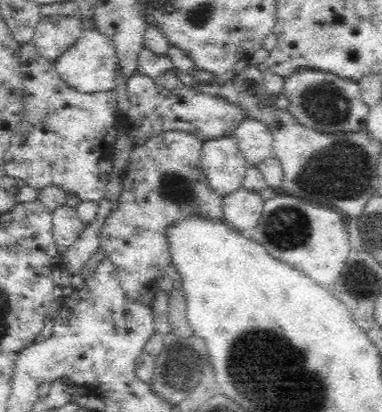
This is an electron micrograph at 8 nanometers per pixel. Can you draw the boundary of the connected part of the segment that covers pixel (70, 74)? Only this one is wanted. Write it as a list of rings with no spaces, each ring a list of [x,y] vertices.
[[[85,29],[79,39],[73,43],[63,56],[55,62],[59,73],[77,89],[83,92],[99,92],[113,90],[117,86],[118,62],[110,38],[94,29]]]

